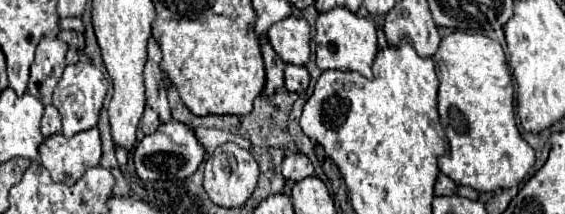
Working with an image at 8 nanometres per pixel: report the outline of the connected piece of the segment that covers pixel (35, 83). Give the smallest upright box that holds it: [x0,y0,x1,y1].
[28,39,68,105]

